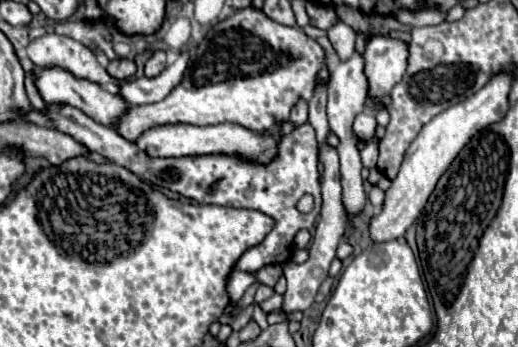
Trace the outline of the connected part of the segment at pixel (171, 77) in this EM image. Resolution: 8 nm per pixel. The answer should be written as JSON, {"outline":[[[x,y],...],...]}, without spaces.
{"outline":[[[183,50],[179,54],[179,58],[169,68],[165,68],[159,76],[153,76],[153,78],[143,76],[143,78],[137,78],[131,82],[121,82],[117,86],[119,96],[129,106],[159,102],[179,84],[179,78],[183,78],[183,70],[187,68],[187,62],[190,62],[189,52]]]}

